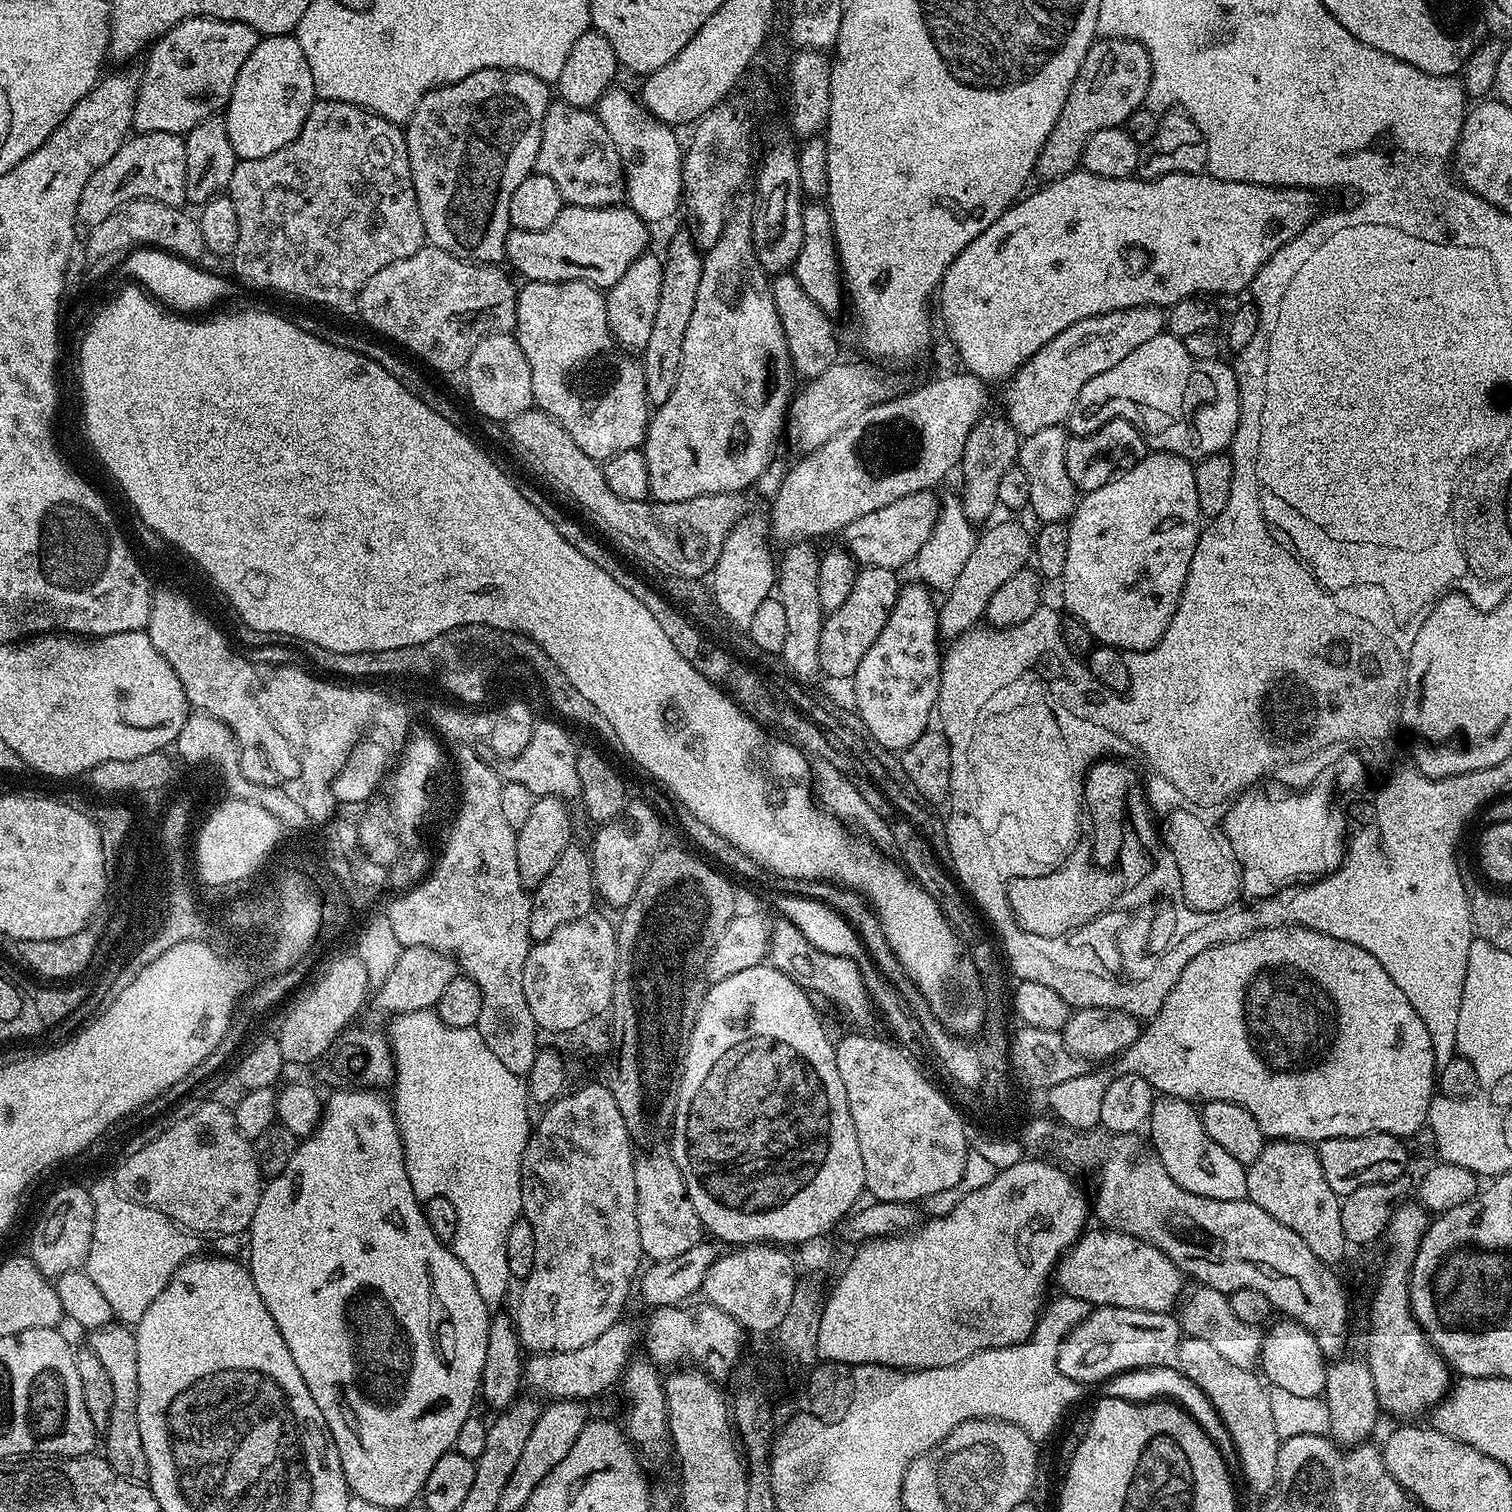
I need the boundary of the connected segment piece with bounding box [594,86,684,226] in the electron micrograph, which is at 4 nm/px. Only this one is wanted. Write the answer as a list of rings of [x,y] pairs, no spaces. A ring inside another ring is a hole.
[[[613,86],[597,102],[594,111],[597,118],[602,122],[602,126],[606,126],[606,134],[610,134],[610,138],[620,155],[620,161],[624,167],[627,207],[632,208],[634,214],[638,214],[638,218],[642,218],[645,224],[655,226],[655,224],[662,223],[663,220],[670,219],[676,211],[681,211],[682,208],[682,197],[684,195],[682,144],[676,141],[676,136],[672,133],[675,131],[669,125],[650,115],[643,103],[633,93],[632,96],[626,89]]]

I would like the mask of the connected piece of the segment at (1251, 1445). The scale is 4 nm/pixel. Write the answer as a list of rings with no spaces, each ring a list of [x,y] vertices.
[[[1193,1336],[1181,1339],[1174,1364],[1185,1378],[1194,1382],[1198,1390],[1202,1390],[1202,1394],[1206,1394],[1206,1398],[1214,1406],[1222,1426],[1232,1440],[1243,1483],[1257,1488],[1260,1494],[1267,1493],[1268,1489],[1276,1485],[1278,1450],[1282,1438],[1274,1426],[1268,1402],[1270,1394],[1267,1389],[1264,1390],[1261,1377],[1251,1368],[1233,1366],[1226,1362],[1226,1358],[1216,1353],[1207,1342],[1202,1342],[1202,1338]]]

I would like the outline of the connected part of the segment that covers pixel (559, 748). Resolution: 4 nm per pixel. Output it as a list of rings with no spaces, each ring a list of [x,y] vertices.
[[[541,719],[534,726],[534,738],[530,738],[526,750],[518,754],[518,758],[507,761],[508,780],[522,782],[526,790],[536,797],[559,796],[565,802],[575,801],[580,795],[580,779],[578,778],[578,762],[576,761],[577,745],[572,745],[572,736],[560,724],[552,720]]]

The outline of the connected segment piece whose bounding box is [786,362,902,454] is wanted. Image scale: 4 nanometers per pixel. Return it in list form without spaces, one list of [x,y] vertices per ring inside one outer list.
[[[838,362],[834,366],[830,366],[830,370],[811,377],[811,379],[805,383],[808,385],[806,385],[801,392],[799,389],[799,391],[793,395],[792,403],[788,405],[788,415],[786,417],[786,444],[789,444],[794,451],[798,452],[796,454],[807,454],[818,450],[823,444],[830,442],[830,438],[834,438],[834,434],[846,430],[846,426],[850,426],[850,422],[854,422],[854,418],[858,414],[862,414],[882,402],[893,400],[895,396],[901,395],[902,387],[900,388],[899,378],[896,376],[887,376],[887,374],[880,369],[883,367],[881,367],[879,363],[844,363],[845,362]]]

